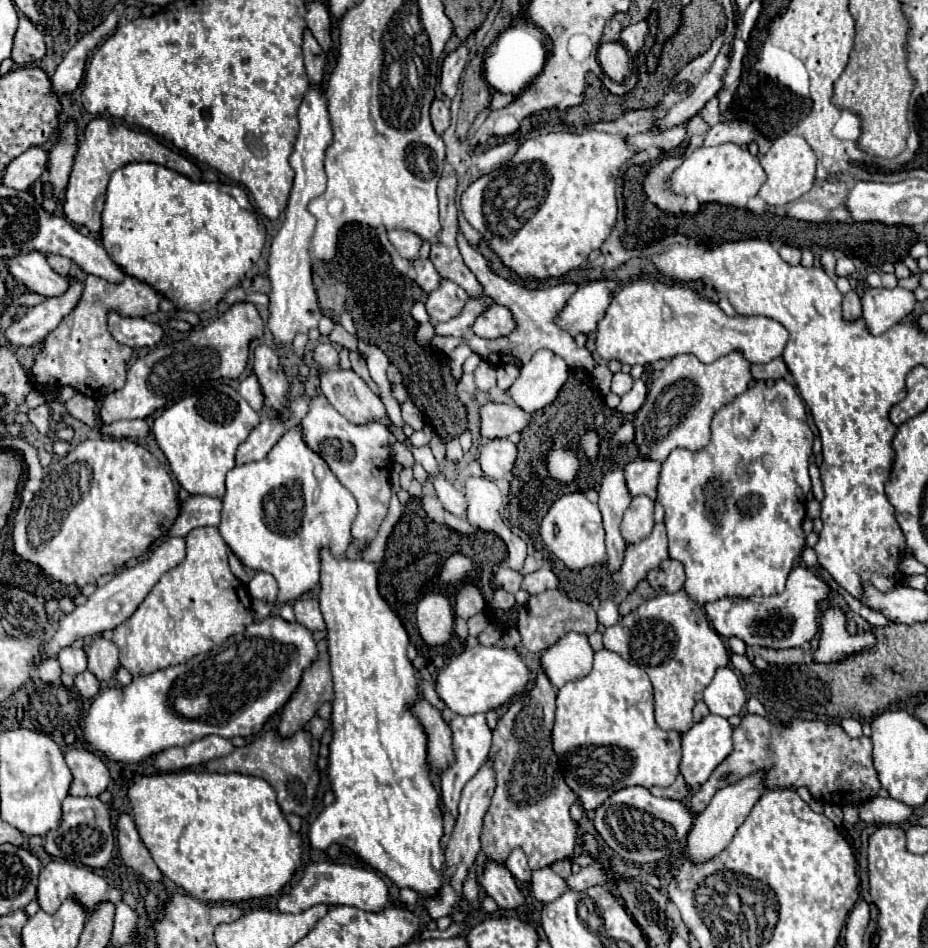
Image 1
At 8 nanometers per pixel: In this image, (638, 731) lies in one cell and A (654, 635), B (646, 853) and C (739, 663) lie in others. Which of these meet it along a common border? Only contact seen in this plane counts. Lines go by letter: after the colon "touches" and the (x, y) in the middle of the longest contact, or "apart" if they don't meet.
A: touches (651, 685)
B: touches (621, 789)
C: apart

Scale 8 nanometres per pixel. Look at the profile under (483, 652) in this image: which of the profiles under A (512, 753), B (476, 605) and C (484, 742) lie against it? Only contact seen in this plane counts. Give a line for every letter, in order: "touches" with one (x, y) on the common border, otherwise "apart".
A: touches (527, 686)
B: apart
C: touches (468, 714)

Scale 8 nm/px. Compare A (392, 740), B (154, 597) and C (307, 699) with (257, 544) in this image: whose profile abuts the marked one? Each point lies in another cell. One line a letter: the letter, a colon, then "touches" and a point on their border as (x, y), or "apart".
A: touches (319, 560)
B: touches (223, 538)
C: apart

